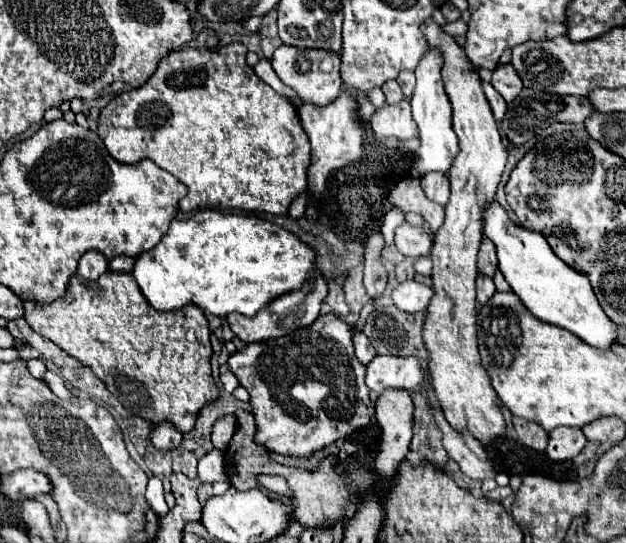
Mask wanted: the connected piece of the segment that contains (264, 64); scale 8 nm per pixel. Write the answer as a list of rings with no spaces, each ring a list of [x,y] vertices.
[[[262,58],[256,66],[254,66],[254,72],[266,82],[266,84],[270,84],[278,94],[284,94],[284,96],[288,96],[292,102],[298,102],[300,100],[300,96],[296,98],[296,92],[294,90],[290,90],[288,86],[284,86],[278,78],[276,78],[276,74],[274,74],[274,70],[272,70],[272,66],[270,66],[270,60],[268,58]]]

